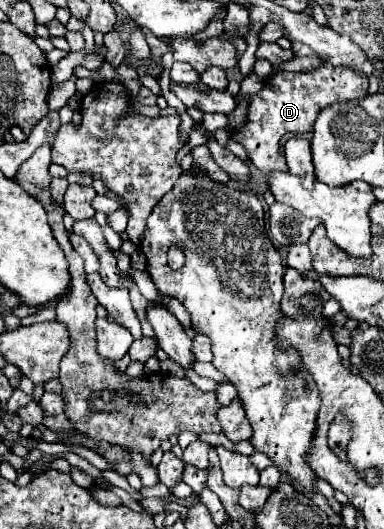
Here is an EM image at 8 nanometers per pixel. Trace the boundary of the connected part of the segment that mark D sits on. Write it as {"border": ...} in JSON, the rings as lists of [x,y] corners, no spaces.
{"border":[[[321,63],[321,67],[305,73],[279,71],[265,79],[263,89],[251,97],[247,123],[231,133],[231,139],[249,151],[249,159],[263,173],[287,171],[285,157],[279,155],[279,139],[285,133],[307,133],[313,131],[313,123],[319,111],[327,105],[341,101],[357,101],[367,93],[367,75],[353,71],[351,67],[335,67]]]}

